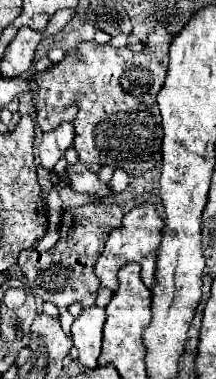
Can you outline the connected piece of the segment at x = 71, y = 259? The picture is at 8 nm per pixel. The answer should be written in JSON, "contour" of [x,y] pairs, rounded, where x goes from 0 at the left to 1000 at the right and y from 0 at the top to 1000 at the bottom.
{"contour":[[[519,536],[380,541],[352,551],[306,551],[278,583],[278,631],[231,662],[102,662],[83,699],[120,736],[120,752],[157,763],[194,794],[250,799],[269,815],[306,815],[333,799],[380,799],[380,810],[426,810],[463,741],[435,720],[435,699],[481,657],[481,636],[519,604],[565,588],[565,551]]]}

